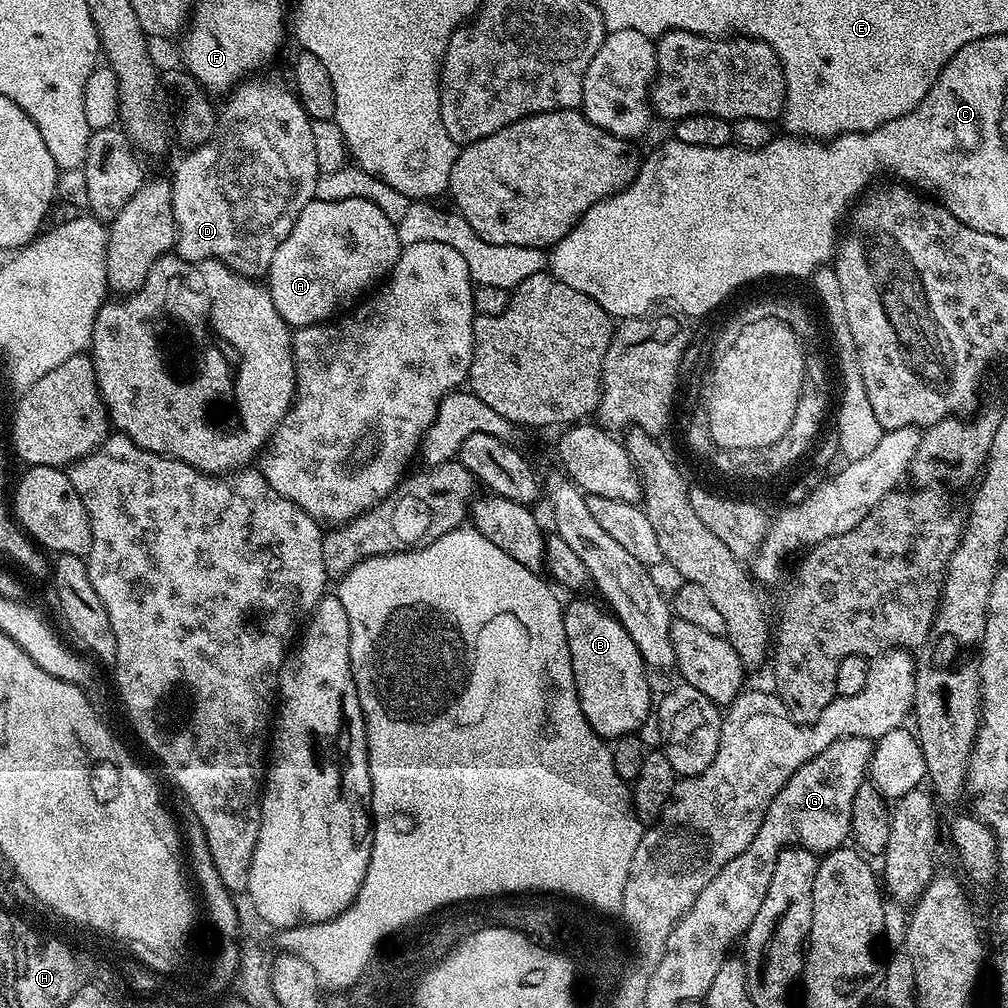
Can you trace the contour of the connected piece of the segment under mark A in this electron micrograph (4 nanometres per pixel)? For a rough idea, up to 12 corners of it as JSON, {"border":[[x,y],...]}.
{"border":[[313,198],[270,258],[293,330],[383,281],[396,225],[362,198]]}

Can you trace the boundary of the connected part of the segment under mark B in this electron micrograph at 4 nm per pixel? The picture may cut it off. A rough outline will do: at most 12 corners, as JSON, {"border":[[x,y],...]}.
{"border":[[603,603],[563,605],[574,686],[605,741],[654,708],[634,638]]}

